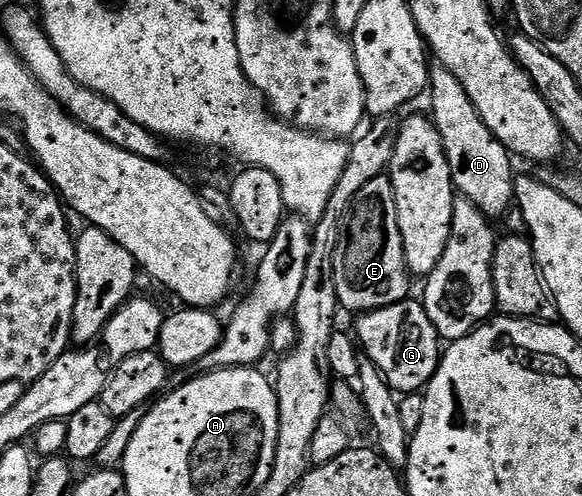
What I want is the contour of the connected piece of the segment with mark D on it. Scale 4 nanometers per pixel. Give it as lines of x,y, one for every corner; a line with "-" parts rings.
435,66
430,69
429,96
430,92
431,112
429,111
429,116
435,121
435,128
441,134
441,142
445,146
445,158
449,158
451,182
455,186
456,193
462,199
473,202
473,206
477,206
477,210
481,210
489,218
506,217
507,213
511,211
515,199
516,177
511,176
511,163
513,163
511,153
493,135
489,126
485,126
485,122
481,118
481,114
477,114
469,94
465,94
465,86
461,86
461,82
457,82
455,75
447,68

